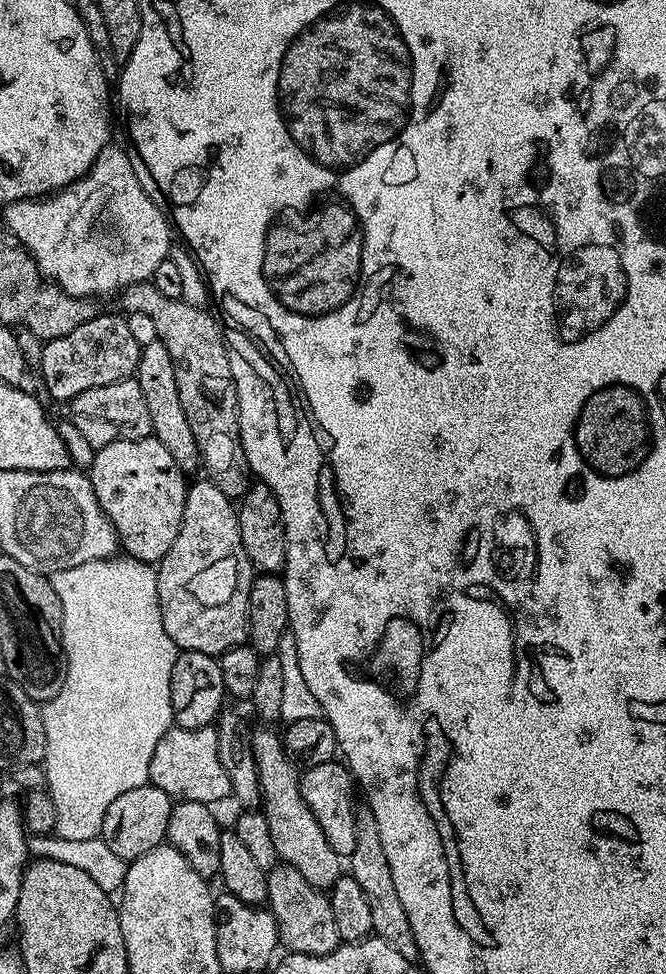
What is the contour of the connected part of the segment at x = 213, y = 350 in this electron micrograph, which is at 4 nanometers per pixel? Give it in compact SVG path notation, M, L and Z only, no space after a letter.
M151 282L132 284L123 291L123 296L123 311L128 314L141 311L150 315L157 330L157 339L162 342L162 346L166 346L166 350L170 350L170 358L177 370L178 398L185 402L182 411L189 417L194 412L197 437L210 435L220 416L239 417L240 407L236 383L230 370L228 345L224 343L224 334L217 317L213 313L212 317L208 308L190 306L182 299L175 300L166 298L166 294L158 294Z

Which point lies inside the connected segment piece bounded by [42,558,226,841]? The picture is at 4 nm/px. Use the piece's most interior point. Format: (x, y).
(124, 684)

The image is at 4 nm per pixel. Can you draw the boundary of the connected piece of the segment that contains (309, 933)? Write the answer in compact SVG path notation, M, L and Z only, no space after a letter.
M278 864L268 872L267 905L279 930L280 944L288 952L324 955L339 947L340 939L329 897L318 888L310 886L306 878L293 867Z

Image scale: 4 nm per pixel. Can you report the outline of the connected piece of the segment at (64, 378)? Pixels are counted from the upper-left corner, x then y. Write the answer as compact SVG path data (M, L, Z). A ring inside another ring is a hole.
M96 314L82 326L70 330L70 334L47 341L41 350L38 369L45 390L56 400L71 402L78 394L94 390L94 386L110 386L129 379L140 361L140 350L123 315Z

